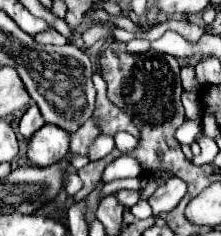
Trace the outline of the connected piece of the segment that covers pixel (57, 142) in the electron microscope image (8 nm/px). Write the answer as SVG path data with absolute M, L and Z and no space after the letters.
M43 125L27 145L27 157L31 165L37 167L49 167L53 163L59 163L61 157L69 153L69 133L61 127Z

